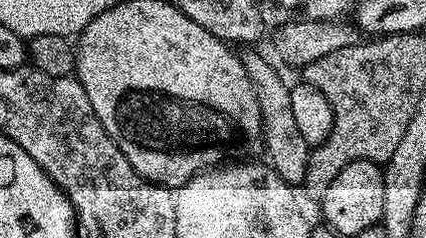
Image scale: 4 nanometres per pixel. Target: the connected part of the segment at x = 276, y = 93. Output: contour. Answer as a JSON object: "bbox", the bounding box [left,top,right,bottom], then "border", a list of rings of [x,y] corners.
{"bbox":[243,55,309,184],"border":[[[246,55],[243,66],[249,72],[249,80],[257,92],[257,104],[261,108],[263,121],[262,153],[267,153],[266,161],[272,170],[281,176],[281,180],[292,184],[299,184],[306,179],[307,165],[309,164],[309,148],[301,136],[301,132],[293,117],[293,107],[290,104],[291,86],[280,76],[274,65],[257,55]]]}

